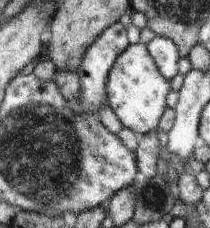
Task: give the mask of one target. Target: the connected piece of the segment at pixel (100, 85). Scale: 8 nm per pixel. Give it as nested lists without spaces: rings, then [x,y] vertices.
[[[119,20],[108,26],[86,50],[75,71],[81,85],[80,97],[74,101],[80,106],[79,113],[98,114],[105,102],[109,71],[129,45],[126,28]]]

